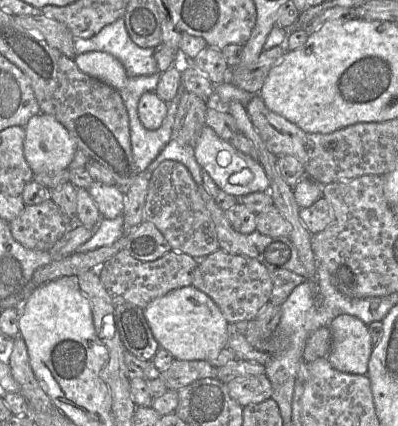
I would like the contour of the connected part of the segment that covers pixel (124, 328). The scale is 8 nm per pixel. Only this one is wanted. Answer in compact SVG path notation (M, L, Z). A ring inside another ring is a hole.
M131 303L118 304L114 308L114 318L125 349L140 360L151 361L160 345L143 310Z

